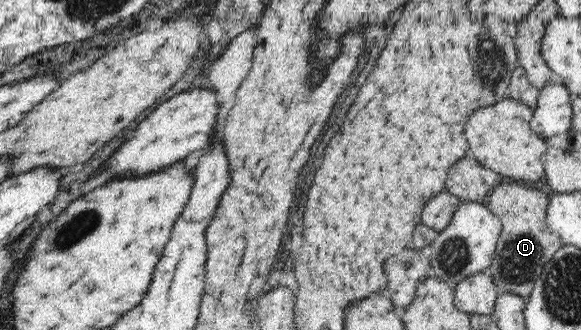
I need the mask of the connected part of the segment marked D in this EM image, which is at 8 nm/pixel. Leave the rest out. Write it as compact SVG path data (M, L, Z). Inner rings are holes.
M501 183L487 196L485 205L502 222L495 256L487 272L497 286L498 295L517 294L523 298L531 296L535 281L541 276L544 266L562 247L560 237L552 233L546 223L549 196L527 184Z

